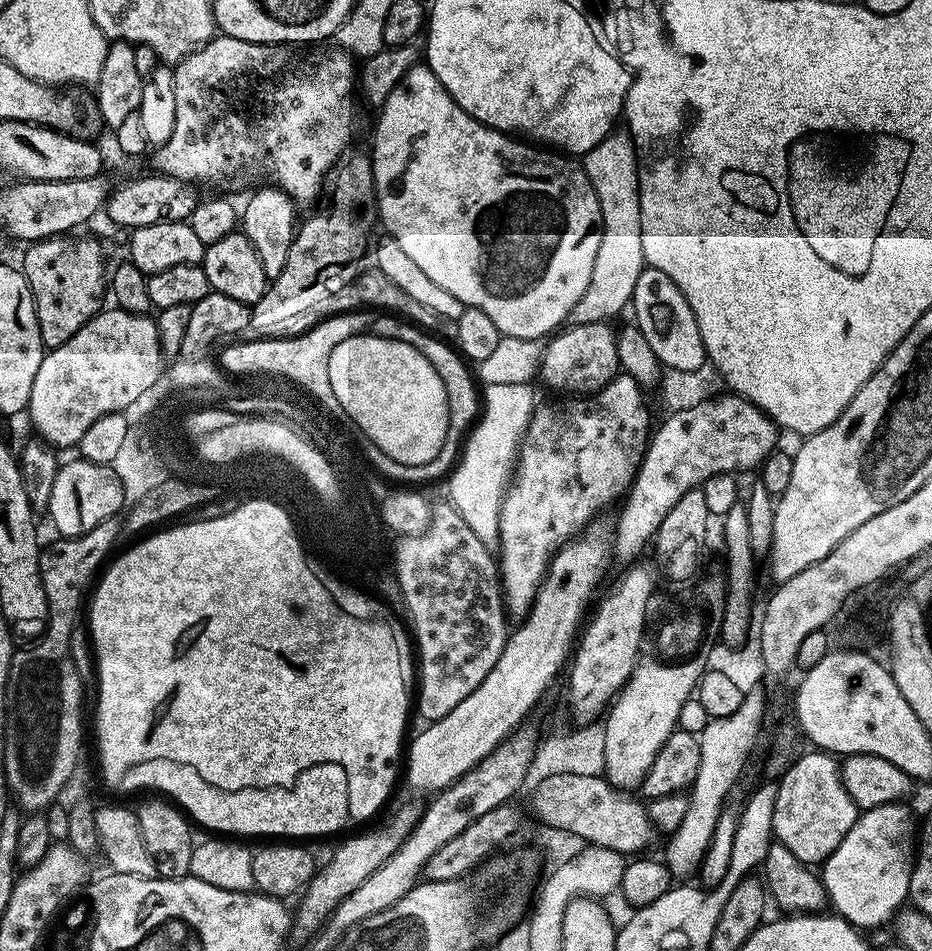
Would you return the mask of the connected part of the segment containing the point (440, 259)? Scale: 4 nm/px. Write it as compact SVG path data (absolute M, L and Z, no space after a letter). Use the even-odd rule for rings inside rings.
M424 62L413 66L406 78L398 82L398 86L394 86L390 98L386 98L379 112L376 137L372 140L370 155L376 183L378 220L381 225L384 223L383 231L395 238L401 244L402 250L406 250L407 256L433 282L438 282L442 290L450 290L450 294L454 294L454 298L458 298L458 302L462 302L465 308L483 310L494 321L494 326L498 326L501 336L539 341L551 337L571 317L578 298L582 298L586 286L590 286L594 258L598 258L598 242L602 242L602 214L598 198L594 194L594 186L590 186L590 178L584 172L583 163L579 159L533 146L523 139L513 138L507 132L499 132L478 122L470 114L466 114L466 110L462 110L458 102L454 102L454 98L450 98L442 82L438 82L432 69Z

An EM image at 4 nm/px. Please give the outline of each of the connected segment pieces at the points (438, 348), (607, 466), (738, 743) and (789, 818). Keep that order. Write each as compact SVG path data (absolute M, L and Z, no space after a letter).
M380 314L375 317L375 320L380 324L380 330L376 335L379 336L384 332L382 338L390 338L414 346L414 350L421 352L430 362L430 366L434 366L434 370L438 370L438 374L446 386L446 402L448 403L446 442L442 446L442 450L438 450L435 458L430 458L428 464L418 466L414 470L414 476L420 480L436 480L439 476L447 477L457 463L462 452L462 445L470 429L475 425L478 413L482 408L482 392L478 387L477 377L474 375L473 369L472 372L468 369L471 368L469 361L465 360L451 343L445 342L441 337L426 332L423 328L395 314Z
M618 374L605 388L595 394L572 394L567 398L552 398L549 404L541 403L533 412L528 429L524 431L524 440L520 443L520 455L516 458L516 466L512 474L508 491L504 494L504 501L500 507L500 542L498 545L498 567L500 569L500 583L504 593L504 606L509 617L523 618L532 609L536 601L536 595L540 590L540 583L544 581L544 575L548 573L548 563L552 561L556 551L564 547L573 536L584 531L597 519L600 508L612 504L621 499L631 487L632 479L636 475L640 458L644 454L645 447L650 439L650 424L648 428L648 408L644 405L645 389L641 388L634 378Z
M745 691L742 698L742 706L734 710L726 718L717 720L709 719L706 727L700 731L700 761L698 762L698 774L693 782L688 796L688 808L682 823L677 830L669 835L669 840L663 863L673 879L680 880L684 876L692 877L699 871L701 860L710 844L710 838L714 834L716 822L723 811L727 796L732 786L739 780L748 758L752 754L752 747L760 736L760 727L764 724L764 711L768 704L760 692Z
M808 750L778 780L773 833L775 839L804 864L823 865L825 858L838 850L838 842L846 838L857 815L856 803L840 780L840 764L835 755Z

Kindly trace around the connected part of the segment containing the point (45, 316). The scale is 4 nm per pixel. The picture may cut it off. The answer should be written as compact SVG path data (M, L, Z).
M80 234L53 236L51 240L29 243L24 252L22 271L34 298L38 330L45 349L70 342L86 322L102 310L100 299L106 296L104 252L96 240Z

